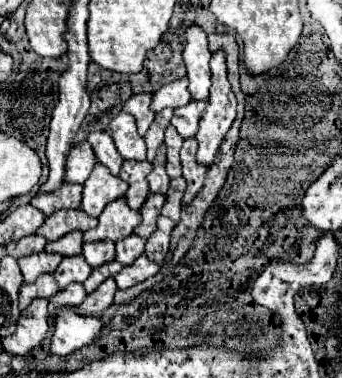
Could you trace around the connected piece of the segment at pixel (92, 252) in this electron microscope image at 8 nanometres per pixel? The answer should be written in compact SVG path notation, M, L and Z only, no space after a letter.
M93 241L83 245L83 255L91 267L99 267L111 259L115 259L115 243L113 241Z

